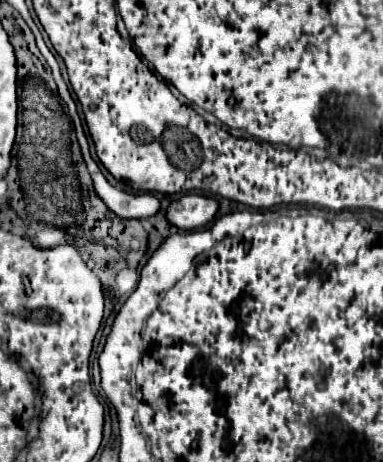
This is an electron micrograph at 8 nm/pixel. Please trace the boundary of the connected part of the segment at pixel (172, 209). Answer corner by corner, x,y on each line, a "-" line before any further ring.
189,193
169,205
167,219
169,219
169,223
173,223
179,229
195,231
195,229
205,227
209,221
213,221
217,211
219,211
217,199

